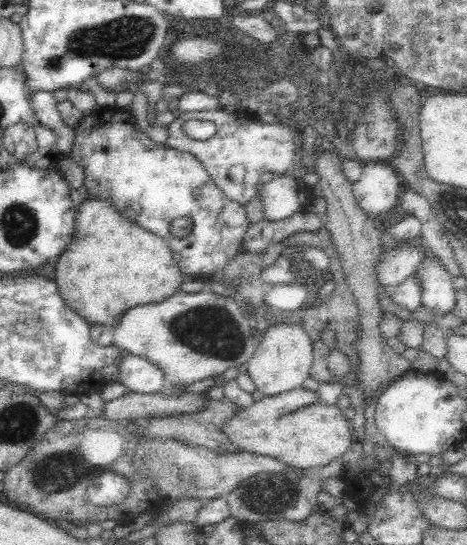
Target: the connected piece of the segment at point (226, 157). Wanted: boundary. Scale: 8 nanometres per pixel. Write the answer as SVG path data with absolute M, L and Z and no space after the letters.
M246 109L238 113L224 113L220 111L206 111L204 119L210 119L216 123L218 131L212 139L206 141L192 141L186 135L182 135L184 119L176 117L168 125L168 147L172 149L184 149L198 157L204 165L204 169L210 173L210 177L216 181L216 187L224 193L224 197L240 203L246 207L250 201L260 197L262 181L260 177L264 173L272 173L274 177L282 175L296 175L302 177L308 167L302 161L302 151L298 149L298 133L286 125L264 125L258 119L252 119Z

